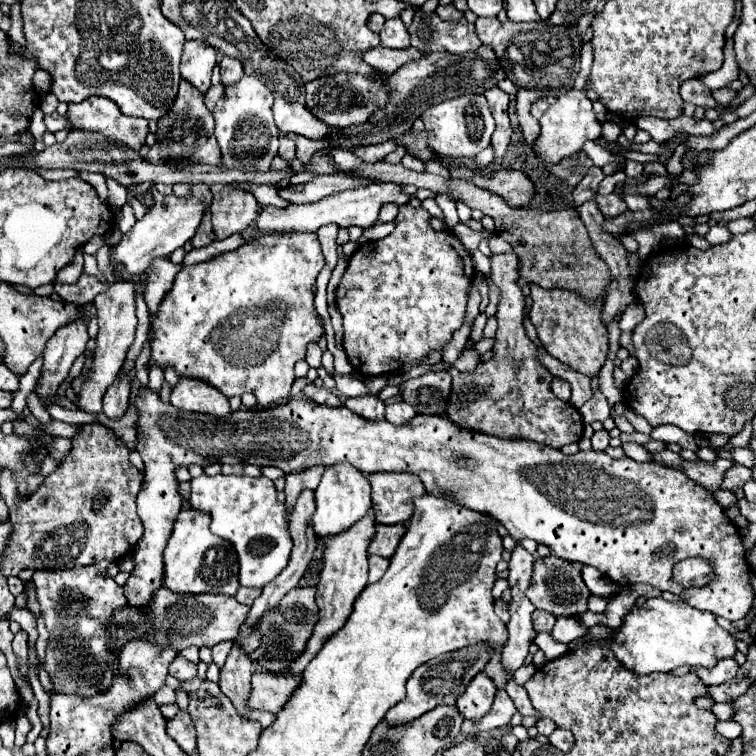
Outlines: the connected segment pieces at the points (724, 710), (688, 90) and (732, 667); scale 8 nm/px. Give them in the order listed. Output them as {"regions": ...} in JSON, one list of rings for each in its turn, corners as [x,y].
{"regions":[[[[715,703],[712,712],[718,720],[727,721],[732,718],[733,707],[730,703]]],[[[698,78],[684,81],[679,91],[683,100],[686,102],[692,102],[696,106],[712,106],[712,108],[716,106],[710,90]]],[[[722,658],[718,660],[718,664],[714,668],[698,668],[698,676],[704,684],[708,686],[718,686],[718,684],[724,684],[728,680],[732,680],[738,672],[738,664],[734,658]]]]}

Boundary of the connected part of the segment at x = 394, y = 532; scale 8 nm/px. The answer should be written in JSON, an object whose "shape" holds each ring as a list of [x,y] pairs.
{"shape":[[[402,522],[392,524],[392,526],[378,524],[376,534],[368,544],[368,556],[378,554],[378,556],[384,556],[384,558],[390,558],[394,554],[394,550],[396,550],[396,546],[398,546],[404,532],[406,532],[406,528],[404,528]]]}

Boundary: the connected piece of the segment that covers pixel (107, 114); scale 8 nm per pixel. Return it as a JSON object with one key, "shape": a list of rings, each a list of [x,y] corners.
{"shape":[[[92,96],[80,104],[68,104],[66,120],[74,130],[100,132],[110,140],[128,144],[134,152],[142,150],[146,134],[150,132],[148,120],[124,116],[116,102],[102,96]]]}

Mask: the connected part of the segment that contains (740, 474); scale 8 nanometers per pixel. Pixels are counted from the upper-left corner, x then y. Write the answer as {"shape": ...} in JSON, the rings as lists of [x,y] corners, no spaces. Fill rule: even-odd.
{"shape":[[[734,464],[726,474],[724,474],[724,480],[722,480],[722,490],[732,490],[736,494],[736,498],[744,498],[744,492],[742,492],[742,486],[752,478],[752,470],[746,468],[746,466],[740,466],[740,464]]]}

